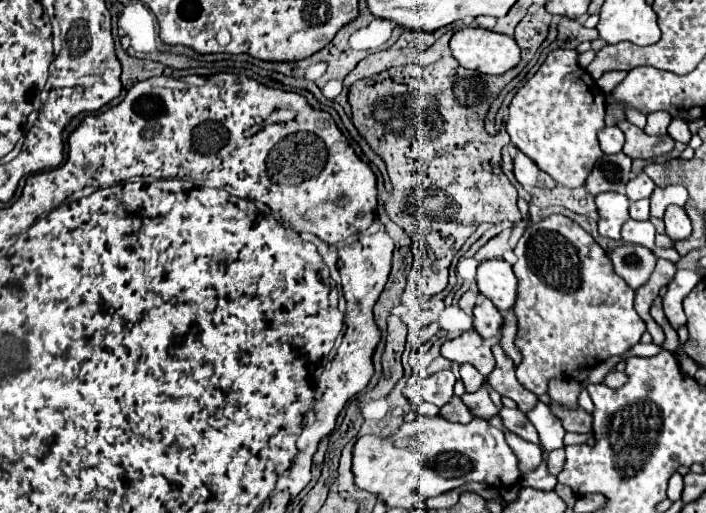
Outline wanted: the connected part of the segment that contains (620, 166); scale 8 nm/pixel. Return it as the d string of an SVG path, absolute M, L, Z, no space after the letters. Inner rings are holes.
M624 152L602 156L586 180L586 190L592 196L598 196L602 192L624 192L624 186L630 178L632 158L628 158Z

